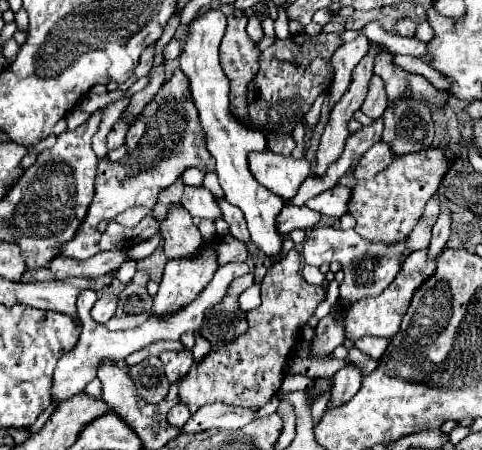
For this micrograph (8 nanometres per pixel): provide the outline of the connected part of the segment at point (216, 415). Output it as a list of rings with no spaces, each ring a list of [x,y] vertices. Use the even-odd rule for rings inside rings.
[[[208,404],[196,410],[190,420],[180,428],[182,434],[196,434],[204,430],[238,430],[256,418],[254,410],[244,410],[226,404]]]

